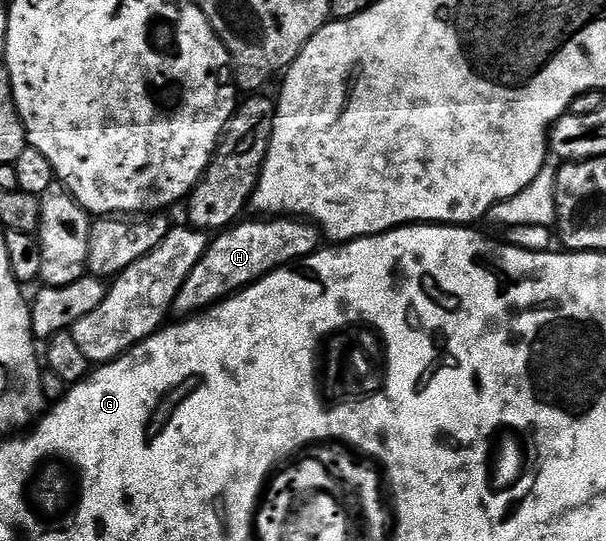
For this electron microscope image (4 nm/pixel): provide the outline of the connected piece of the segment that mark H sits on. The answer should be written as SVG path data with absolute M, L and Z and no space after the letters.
M254 216L251 219L251 222L239 221L221 231L211 241L204 256L200 256L200 264L196 264L192 272L188 272L188 280L184 280L180 292L176 292L172 307L175 319L193 318L194 315L240 293L244 287L259 282L273 270L301 262L303 258L320 249L319 227L309 220L293 216Z

